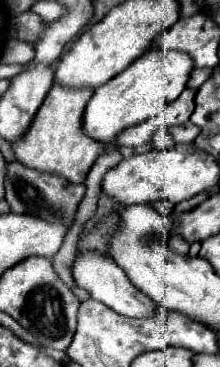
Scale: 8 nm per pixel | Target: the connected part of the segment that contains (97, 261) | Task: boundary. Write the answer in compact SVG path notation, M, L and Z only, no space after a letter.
M82 253L72 263L72 275L74 275L74 281L92 295L92 299L102 301L106 307L114 309L120 315L146 319L146 317L154 317L154 313L158 313L156 301L150 301L150 297L146 297L140 289L136 289L132 285L132 281L126 277L124 269L118 267L108 257L102 257L98 253Z

